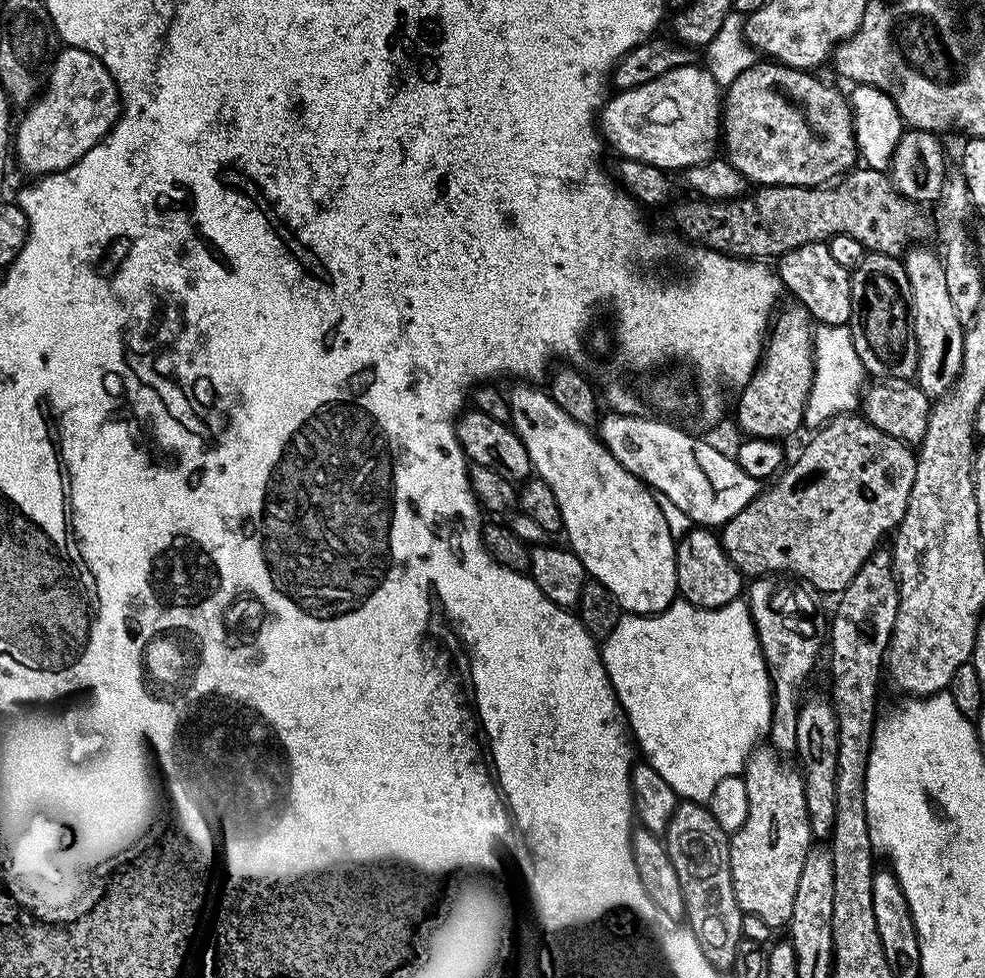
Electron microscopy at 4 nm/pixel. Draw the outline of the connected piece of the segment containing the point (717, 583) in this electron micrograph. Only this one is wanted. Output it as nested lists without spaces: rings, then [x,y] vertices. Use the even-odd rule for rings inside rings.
[[[696,526],[676,546],[676,591],[683,599],[699,608],[721,608],[732,600],[741,599],[746,580],[730,562],[715,531]]]

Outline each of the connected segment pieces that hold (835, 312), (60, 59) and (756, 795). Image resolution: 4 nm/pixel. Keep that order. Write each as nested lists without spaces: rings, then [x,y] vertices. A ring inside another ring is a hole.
[[[827,243],[803,244],[779,257],[778,275],[783,291],[800,303],[820,326],[847,325],[852,318],[852,278],[849,269],[838,266]]]
[[[67,46],[61,47],[56,54],[56,61],[52,63],[52,71],[48,74],[46,87],[41,95],[37,96],[34,103],[27,109],[28,112],[24,117],[19,117],[18,123],[14,128],[14,160],[21,164],[28,172],[33,172],[33,177],[39,178],[47,176],[49,172],[60,172],[64,168],[69,168],[70,165],[76,164],[91,150],[95,144],[99,144],[104,139],[104,135],[115,126],[116,120],[120,117],[120,91],[116,89],[114,78],[110,74],[110,70],[106,70],[106,66],[102,66],[102,62],[98,58],[94,58],[94,54],[90,54],[81,48],[70,48]]]
[[[757,746],[756,749],[749,754],[748,761],[744,764],[742,775],[746,782],[746,795],[750,798],[750,806],[746,813],[746,822],[742,822],[742,826],[738,831],[731,833],[730,836],[730,874],[734,882],[734,898],[738,902],[741,913],[753,916],[754,918],[762,918],[762,922],[766,922],[766,926],[770,926],[773,930],[783,929],[792,916],[792,911],[794,910],[794,893],[798,891],[798,877],[802,875],[802,862],[806,862],[809,851],[814,844],[814,837],[810,830],[808,815],[806,814],[804,779],[793,765],[791,768],[784,760],[787,759],[771,746],[765,746],[765,748],[764,746]]]

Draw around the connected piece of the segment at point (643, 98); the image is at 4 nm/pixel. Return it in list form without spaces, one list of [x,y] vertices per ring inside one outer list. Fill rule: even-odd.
[[[695,63],[687,64],[681,68],[670,70],[666,74],[662,74],[658,78],[654,78],[650,82],[646,82],[637,88],[631,88],[625,92],[617,91],[615,93],[616,97],[613,95],[611,99],[605,103],[604,107],[600,109],[600,115],[598,117],[598,128],[602,133],[603,139],[606,141],[607,147],[609,144],[614,151],[621,152],[618,154],[625,160],[640,160],[642,163],[650,163],[665,170],[672,170],[672,168],[683,170],[695,164],[701,164],[702,162],[713,159],[713,157],[717,155],[718,145],[722,140],[722,89],[720,85],[714,82],[714,78],[708,73],[707,67],[696,67],[697,65]]]

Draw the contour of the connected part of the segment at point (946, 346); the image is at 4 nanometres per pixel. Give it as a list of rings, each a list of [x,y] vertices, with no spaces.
[[[912,246],[903,253],[906,278],[910,278],[912,295],[912,323],[916,325],[918,366],[915,383],[929,398],[945,396],[954,386],[962,366],[965,325],[954,311],[954,301],[946,287],[946,270],[943,259],[924,246]]]

